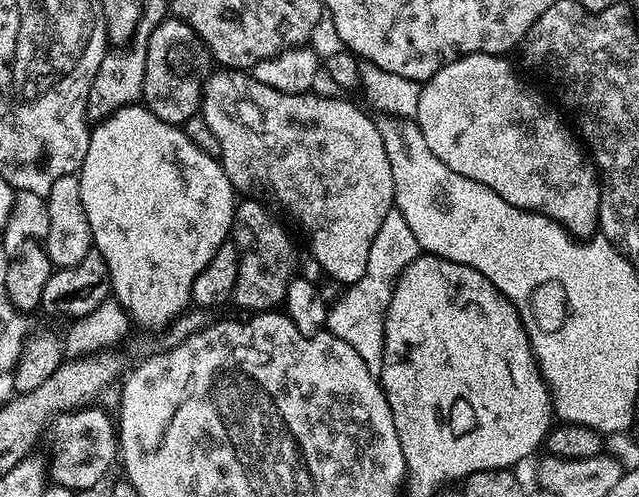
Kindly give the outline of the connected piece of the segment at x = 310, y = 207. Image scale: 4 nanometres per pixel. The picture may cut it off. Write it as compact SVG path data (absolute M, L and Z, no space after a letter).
M220 67L209 72L208 79L204 82L204 95L200 98L199 108L199 112L206 119L206 127L210 127L210 131L214 131L218 139L220 144L218 160L223 165L233 190L252 199L269 197L278 208L285 209L289 219L297 221L301 231L308 236L307 252L318 261L328 277L330 275L334 280L341 281L341 286L344 287L358 283L358 279L362 279L366 271L366 259L370 259L370 247L374 243L374 235L378 235L376 225L382 227L382 222L376 221L376 197L368 197L368 185L360 185L360 161L352 161L352 104L351 100L343 101L340 95L321 95L311 91L306 93L274 91L266 87L266 83L258 83L258 79L254 79L251 72Z

